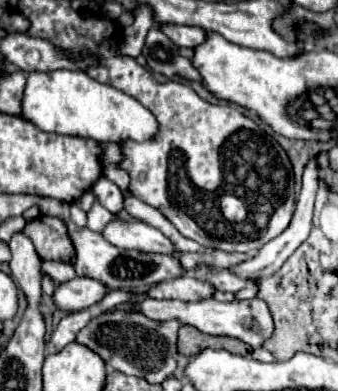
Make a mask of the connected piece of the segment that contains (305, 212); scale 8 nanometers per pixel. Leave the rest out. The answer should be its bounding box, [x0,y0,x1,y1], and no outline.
[235,158,319,280]

